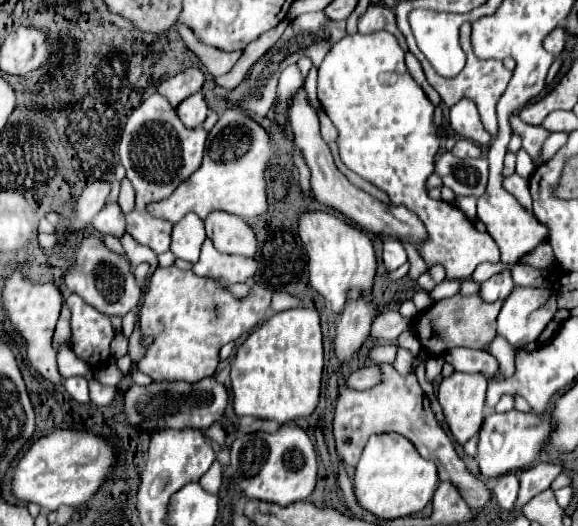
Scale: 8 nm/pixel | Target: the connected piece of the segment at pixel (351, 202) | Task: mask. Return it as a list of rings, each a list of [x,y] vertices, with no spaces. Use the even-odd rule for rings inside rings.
[[[300,87],[296,91],[296,95],[290,99],[290,105],[288,105],[288,121],[290,121],[290,129],[292,129],[292,135],[294,135],[294,143],[296,147],[302,151],[304,155],[304,161],[306,165],[310,167],[310,185],[312,185],[312,191],[316,195],[316,199],[340,213],[344,213],[346,217],[350,217],[356,225],[360,225],[362,229],[370,231],[370,233],[376,233],[376,235],[382,235],[382,237],[396,237],[400,239],[402,243],[410,243],[412,247],[420,247],[426,239],[428,239],[428,233],[426,229],[422,227],[422,221],[404,205],[384,205],[380,203],[378,199],[374,199],[372,195],[368,195],[366,191],[354,187],[340,171],[338,167],[334,165],[334,159],[332,159],[332,153],[328,149],[328,143],[322,139],[320,135],[320,121],[318,121],[318,115],[314,111],[314,107],[310,105],[308,101],[308,95],[306,95],[306,89]]]

